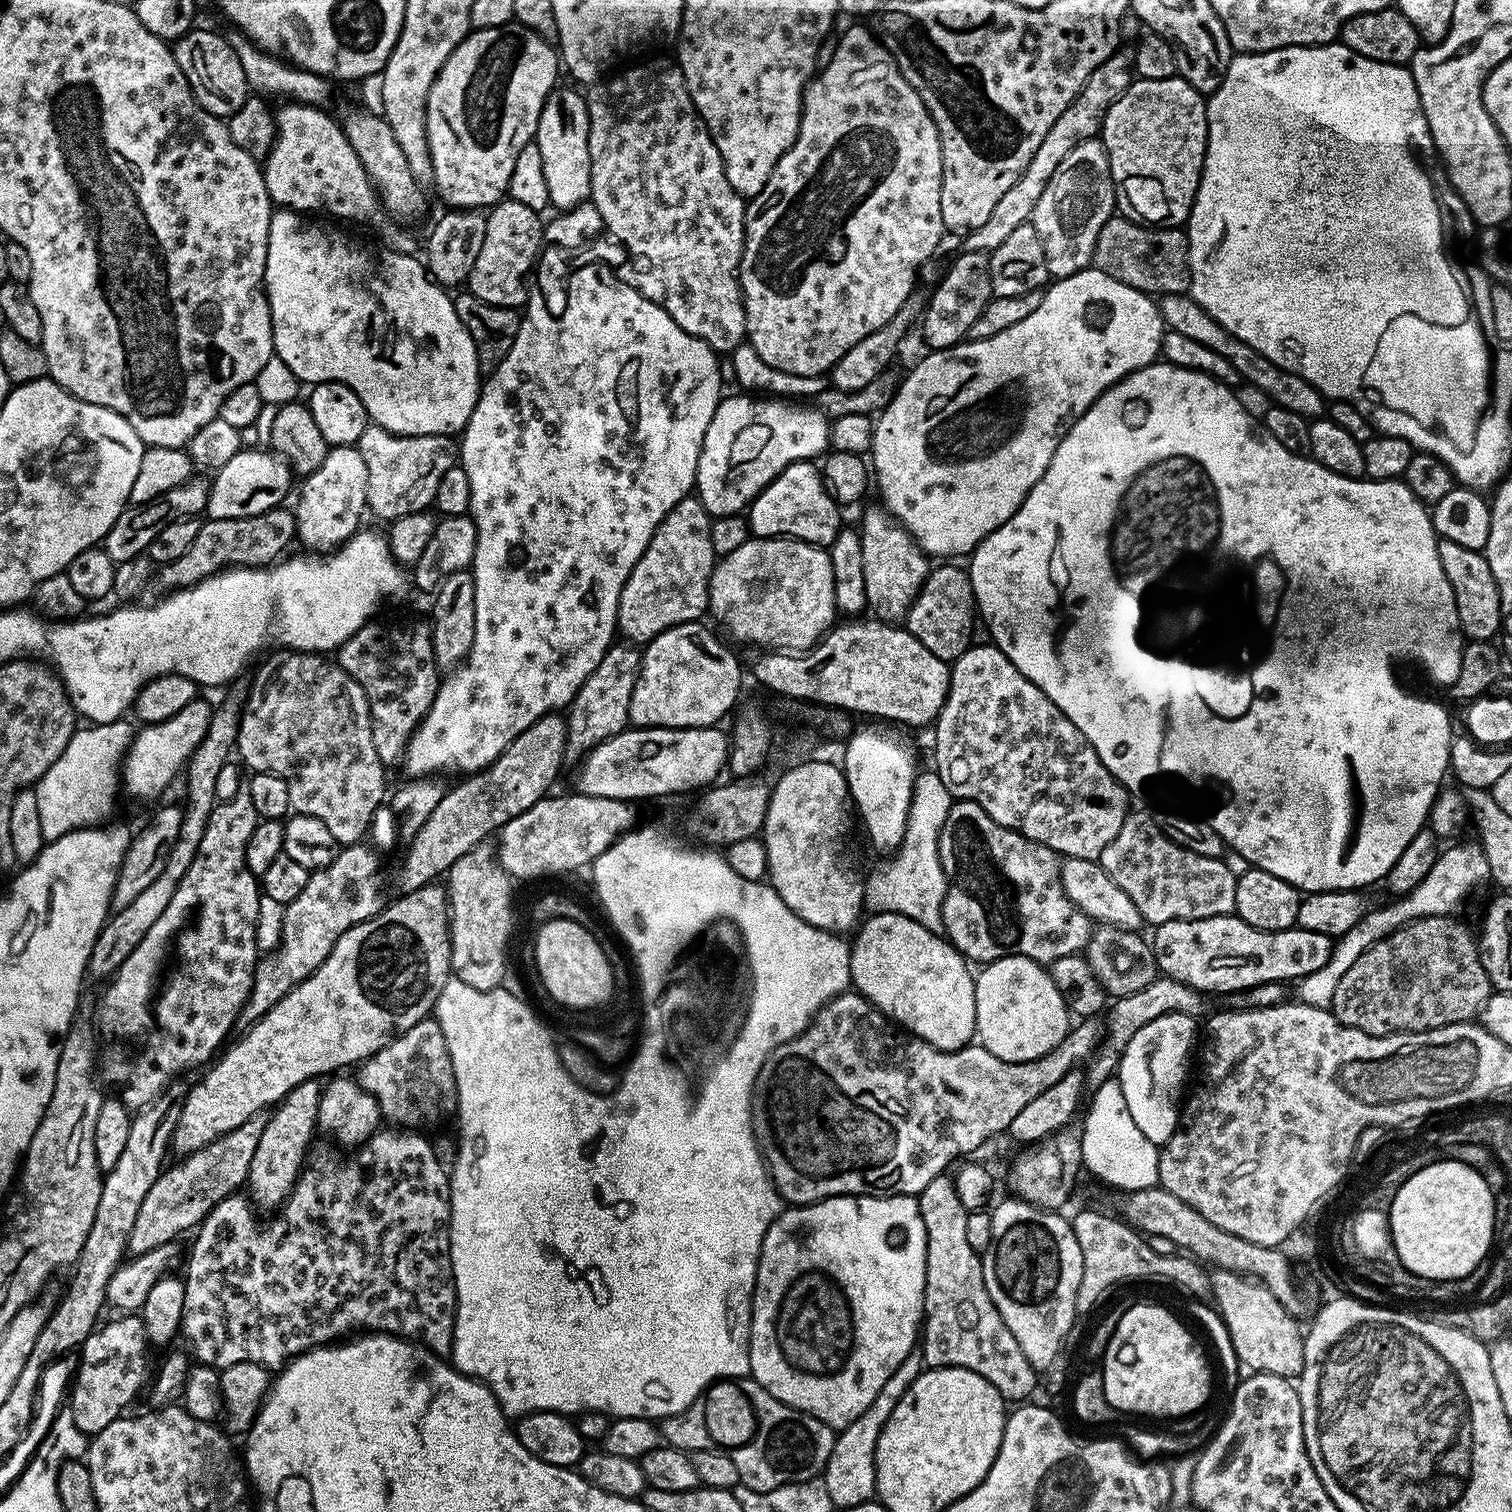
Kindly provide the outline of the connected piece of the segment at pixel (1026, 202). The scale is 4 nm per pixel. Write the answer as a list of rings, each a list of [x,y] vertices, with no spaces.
[[[1117,50],[1113,56],[1106,58],[1106,62],[1102,62],[1102,66],[1098,66],[1098,70],[1094,70],[1094,74],[1090,74],[1090,78],[1086,78],[1086,86],[1082,86],[1074,102],[1070,102],[1070,106],[1066,106],[1066,110],[1058,114],[1058,122],[1050,126],[1050,134],[1042,138],[1042,146],[1034,150],[1034,158],[1030,158],[1030,166],[1022,170],[1018,182],[1014,182],[1014,186],[1010,186],[1010,190],[1002,194],[1002,199],[995,204],[990,218],[982,226],[978,226],[978,230],[963,237],[963,247],[967,251],[991,254],[995,248],[1002,246],[1002,242],[1006,242],[1007,236],[1017,226],[1029,223],[1034,214],[1034,206],[1038,206],[1038,198],[1042,198],[1042,190],[1046,190],[1046,182],[1050,182],[1050,178],[1054,178],[1054,170],[1058,170],[1058,162],[1062,162],[1062,158],[1066,158],[1066,154],[1070,154],[1074,146],[1097,139],[1101,135],[1110,106],[1114,106],[1114,102],[1130,87],[1134,79],[1132,52],[1124,51]]]

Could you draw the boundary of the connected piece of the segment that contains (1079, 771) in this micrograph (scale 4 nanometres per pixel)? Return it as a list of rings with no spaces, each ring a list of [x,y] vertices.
[[[991,642],[973,643],[957,660],[951,661],[950,690],[946,694],[946,702],[934,722],[935,728],[936,764],[934,764],[934,770],[942,778],[942,786],[946,786],[946,790],[950,790],[950,794],[956,800],[978,802],[978,806],[982,806],[982,810],[986,810],[986,814],[990,818],[994,818],[994,822],[998,822],[998,826],[1006,826],[1042,846],[1054,850],[1056,855],[1061,858],[1095,861],[1099,861],[1102,850],[1106,850],[1106,846],[1110,846],[1111,840],[1118,835],[1118,830],[1122,830],[1122,822],[1126,822],[1130,811],[1130,805],[1128,805],[1130,794],[1112,777],[1110,770],[1106,770],[1106,766],[1102,766],[1094,746],[1090,746],[1090,742],[1086,742],[1086,738],[1080,733],[1078,726],[1074,726],[1074,722],[1070,722],[1070,718],[1066,718],[1066,714],[1062,714],[1062,710],[1058,710],[1058,706],[1054,706],[1054,702],[1050,702],[1050,698],[1046,698],[1046,694],[1042,694],[1042,690],[1038,690],[1038,686],[1034,686],[1034,682],[1030,682],[1030,678],[1023,676],[1018,670],[1018,666],[1014,666],[1014,662],[1010,662],[1010,658],[1006,658],[1006,654],[1002,654],[1002,650],[995,644]]]

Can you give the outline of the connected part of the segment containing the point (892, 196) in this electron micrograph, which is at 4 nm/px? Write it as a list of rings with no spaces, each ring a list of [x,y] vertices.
[[[856,22],[853,28],[839,33],[834,58],[825,68],[813,75],[804,90],[804,103],[800,118],[800,128],[796,131],[796,141],[782,154],[782,158],[774,166],[766,186],[758,195],[747,201],[744,209],[744,249],[740,259],[740,294],[746,310],[746,343],[758,350],[758,355],[774,366],[774,370],[786,370],[786,374],[811,376],[831,373],[832,367],[854,346],[862,342],[866,334],[874,334],[874,330],[882,330],[886,322],[898,314],[900,307],[909,303],[912,287],[916,284],[916,271],[936,252],[940,239],[946,236],[942,222],[942,142],[938,138],[938,126],[934,126],[934,118],[926,110],[922,98],[906,82],[902,70],[894,62],[884,45],[880,43],[877,33],[863,28],[863,23]]]

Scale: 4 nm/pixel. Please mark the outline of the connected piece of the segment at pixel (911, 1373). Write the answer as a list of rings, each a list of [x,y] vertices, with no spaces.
[[[913,1350],[906,1358],[906,1362],[902,1362],[902,1366],[898,1366],[898,1370],[894,1370],[894,1374],[890,1374],[886,1386],[882,1386],[880,1393],[874,1397],[874,1402],[870,1402],[870,1406],[866,1406],[866,1410],[862,1410],[862,1414],[858,1414],[858,1418],[854,1418],[854,1422],[850,1422],[850,1426],[839,1429],[834,1442],[834,1450],[830,1454],[830,1462],[826,1462],[822,1473],[833,1509],[850,1510],[859,1504],[869,1503],[876,1496],[878,1438],[882,1434],[886,1422],[890,1422],[890,1414],[894,1414],[894,1406],[898,1406],[902,1394],[906,1394],[906,1390],[910,1390],[910,1386],[920,1377],[924,1367],[924,1357],[920,1355],[919,1351]]]

